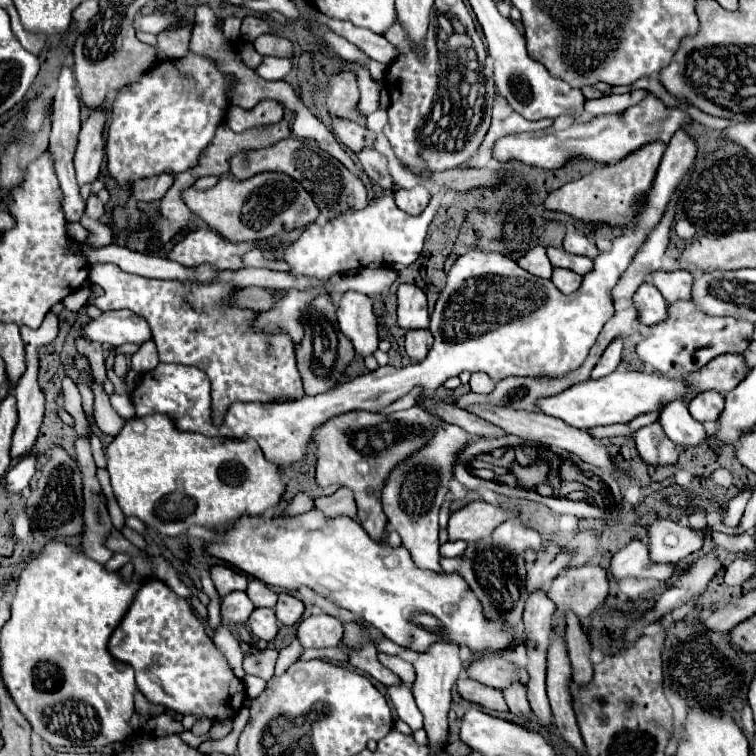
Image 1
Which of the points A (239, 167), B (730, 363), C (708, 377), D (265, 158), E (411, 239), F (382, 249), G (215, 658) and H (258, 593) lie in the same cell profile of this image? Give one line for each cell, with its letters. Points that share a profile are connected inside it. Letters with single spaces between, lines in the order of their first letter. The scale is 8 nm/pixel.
A D
B C
E F
G
H

